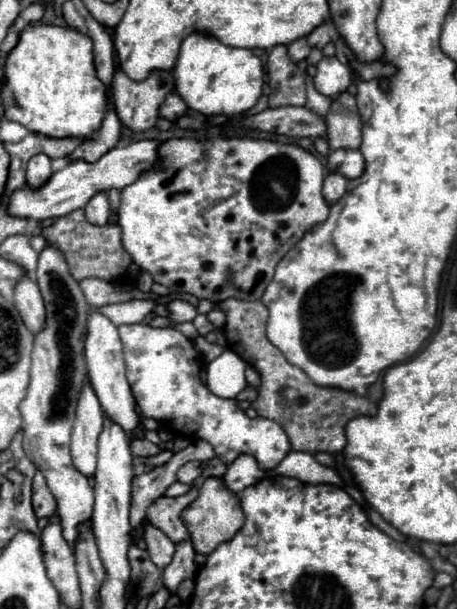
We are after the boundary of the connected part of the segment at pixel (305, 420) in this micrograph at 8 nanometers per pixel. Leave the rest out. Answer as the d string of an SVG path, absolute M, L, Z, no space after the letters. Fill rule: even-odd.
M225 299L223 303L215 303L217 309L225 311L227 315L227 323L225 323L225 339L227 339L227 347L233 349L237 355L241 355L241 359L245 359L245 363L249 367L253 367L259 375L261 375L261 387L259 387L259 397L253 401L253 409L265 417L265 419L273 419L277 421L285 433L289 435L291 447L293 451L305 451L311 455L317 455L321 451L325 453L341 453L345 449L347 437L345 437L345 425L349 423L349 419L355 419L357 415L369 415L369 399L361 397L357 393L347 393L341 389L329 389L329 387L319 387L315 383L309 381L309 377L295 365L291 365L281 351L269 343L269 339L265 337L265 323L269 317L267 307L261 301L239 301L239 299Z

